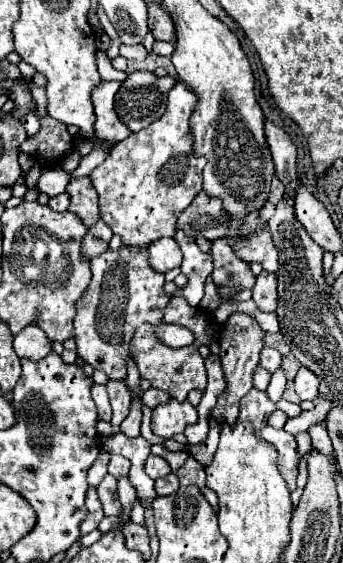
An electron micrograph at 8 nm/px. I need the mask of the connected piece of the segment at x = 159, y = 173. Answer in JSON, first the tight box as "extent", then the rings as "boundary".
{"extent":[90,79,206,247],"boundary":[[[180,79],[176,81],[174,89],[168,93],[168,105],[160,119],[156,119],[152,125],[138,133],[130,133],[124,141],[116,143],[116,147],[110,151],[108,159],[98,165],[90,179],[100,195],[100,219],[104,219],[110,229],[122,237],[124,245],[134,247],[148,247],[150,241],[160,237],[174,237],[174,225],[180,217],[180,213],[192,203],[192,199],[202,191],[202,169],[206,165],[204,157],[192,155],[192,129],[190,129],[190,117],[192,109],[196,107],[198,97],[192,95],[188,85],[184,85]]]}

